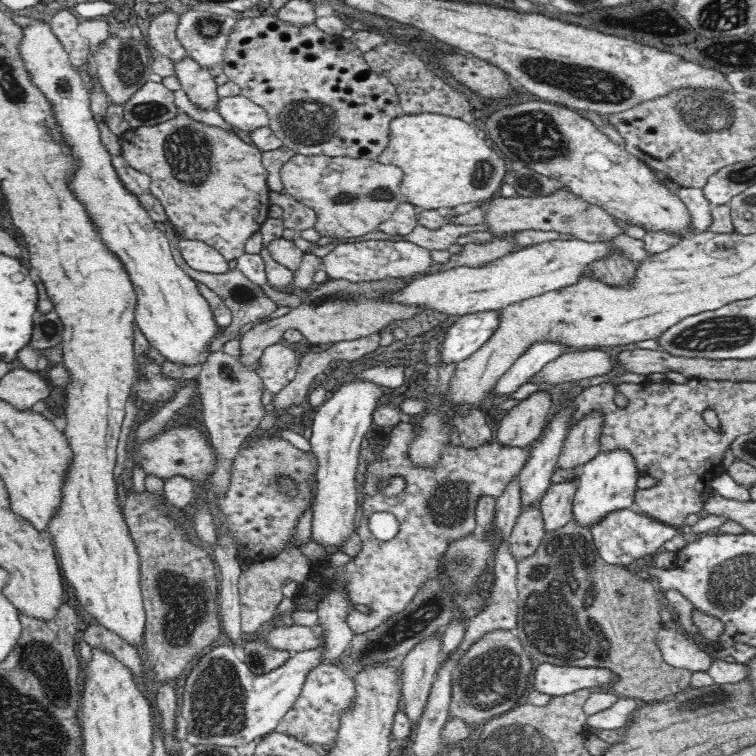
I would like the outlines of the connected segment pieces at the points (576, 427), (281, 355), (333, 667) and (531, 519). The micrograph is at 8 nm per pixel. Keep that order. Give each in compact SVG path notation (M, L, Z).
M598 411L578 419L568 432L557 466L574 469L600 453L602 422L603 416Z
M280 342L267 346L252 370L262 379L264 388L275 395L296 377L299 357L295 350Z
M320 663L307 672L300 694L291 709L283 716L283 729L304 743L335 743L340 711L347 709L354 698L355 690L350 673L337 664Z
M534 502L530 506L521 508L508 535L510 550L514 558L520 560L534 553L542 542L545 531L541 502Z

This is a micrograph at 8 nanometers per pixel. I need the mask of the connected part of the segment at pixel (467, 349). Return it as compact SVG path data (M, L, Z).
M500 309L463 314L445 332L441 345L442 361L459 363L476 352L500 326Z

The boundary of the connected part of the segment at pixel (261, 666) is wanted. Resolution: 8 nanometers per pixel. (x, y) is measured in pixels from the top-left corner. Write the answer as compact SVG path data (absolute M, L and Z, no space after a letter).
M264 640L242 642L241 645L246 653L243 662L256 677L284 664L288 660L288 653L291 653L286 650L277 650L266 644Z

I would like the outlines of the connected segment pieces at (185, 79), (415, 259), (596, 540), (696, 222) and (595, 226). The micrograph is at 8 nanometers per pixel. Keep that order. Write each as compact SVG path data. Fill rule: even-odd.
M186 55L175 62L175 75L181 85L181 90L190 100L202 108L215 110L218 100L217 85L214 78L202 65Z
M364 240L342 242L331 253L322 258L323 270L330 279L344 279L350 282L382 280L388 277L414 277L423 273L434 261L430 249L413 242Z
M635 508L616 510L612 514L606 514L606 517L600 518L595 524L589 526L589 531L592 535L593 545L600 553L600 556L608 564L619 564L624 566L630 564L632 560L638 560L638 554L634 554L634 544L636 544L636 538L640 536L644 546L640 546L640 550L644 550L646 554L654 554L658 551L658 548L666 542L666 540L672 540L676 536L676 527L672 528L652 528L650 530L650 517L639 513Z
M682 187L677 196L685 204L695 232L710 231L710 226L714 224L714 215L712 215L712 204L706 198L703 189Z
M568 189L556 194L538 196L538 198L498 197L491 199L486 205L483 216L484 233L514 234L524 230L556 231L574 234L577 239L588 242L605 241L624 233L614 223L614 217L599 205L593 205L574 195Z

